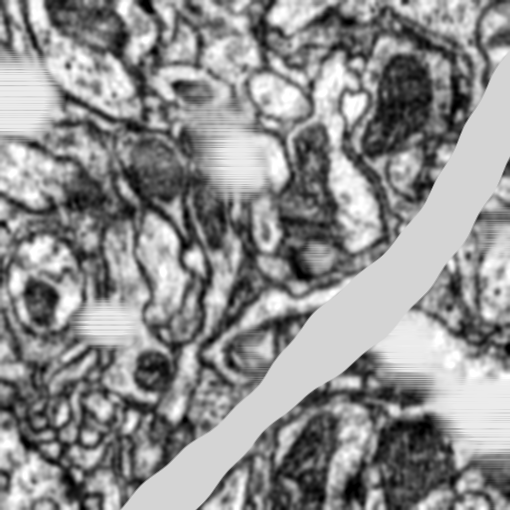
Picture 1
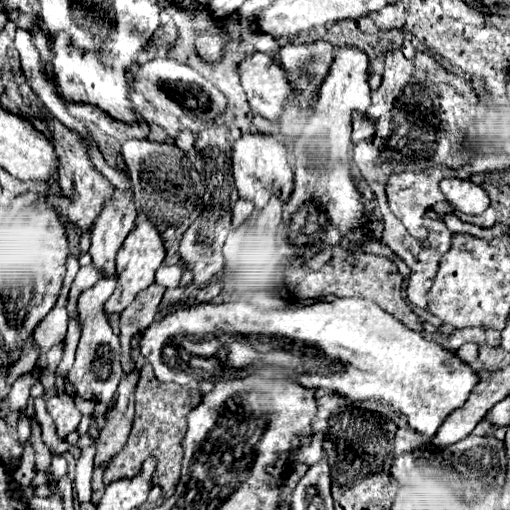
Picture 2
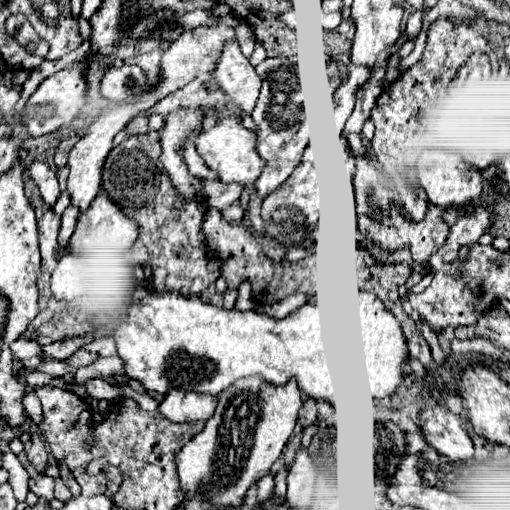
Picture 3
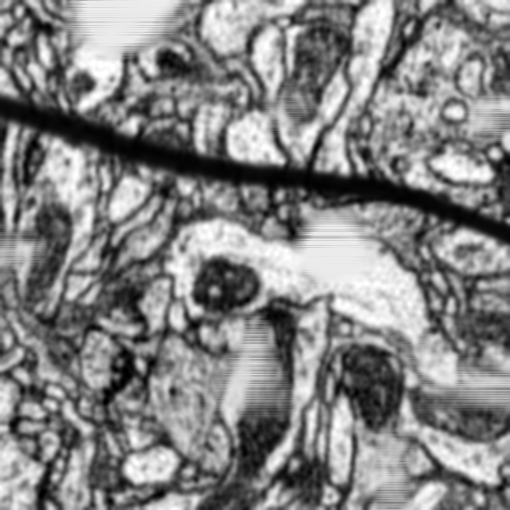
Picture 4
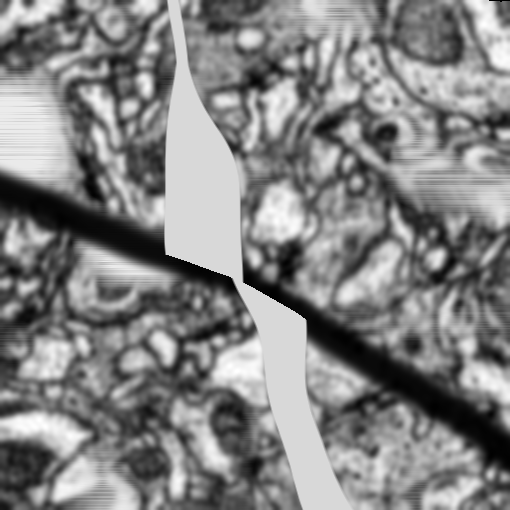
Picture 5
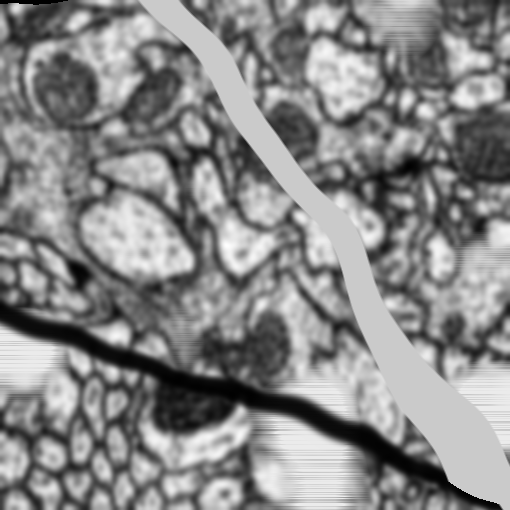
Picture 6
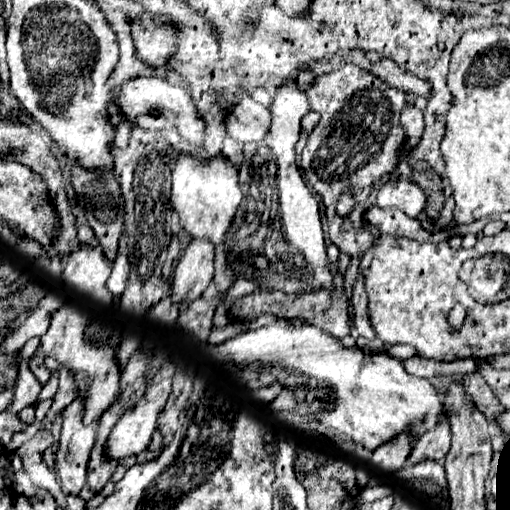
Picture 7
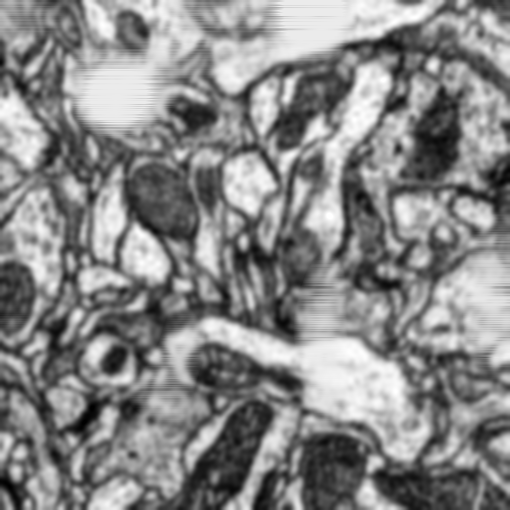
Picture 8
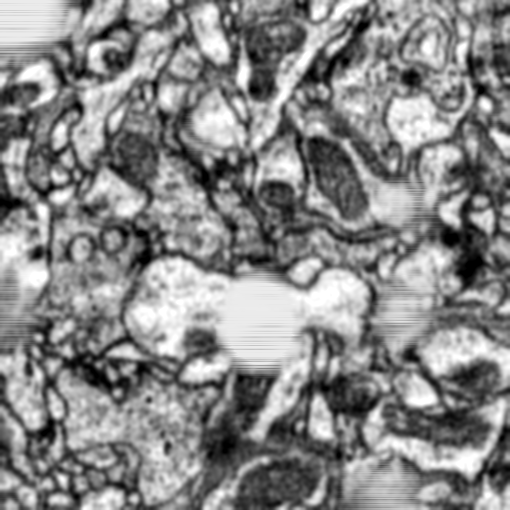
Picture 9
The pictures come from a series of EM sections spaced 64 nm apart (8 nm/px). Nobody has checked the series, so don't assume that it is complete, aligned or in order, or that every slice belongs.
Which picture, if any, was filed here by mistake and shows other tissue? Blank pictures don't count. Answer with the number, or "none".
6

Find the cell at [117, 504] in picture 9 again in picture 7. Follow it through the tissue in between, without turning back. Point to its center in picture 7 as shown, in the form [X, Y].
[134, 433]

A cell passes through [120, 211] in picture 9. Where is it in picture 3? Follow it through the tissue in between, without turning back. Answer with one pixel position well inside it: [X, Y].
[103, 227]

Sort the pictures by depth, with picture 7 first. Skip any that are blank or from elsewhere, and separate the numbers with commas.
7, 1, 2, 8, 4, 3, 9, 5

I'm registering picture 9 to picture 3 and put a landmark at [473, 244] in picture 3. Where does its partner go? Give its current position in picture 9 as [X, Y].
[459, 199]

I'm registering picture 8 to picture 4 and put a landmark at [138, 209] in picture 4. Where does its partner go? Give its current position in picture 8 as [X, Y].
[116, 290]

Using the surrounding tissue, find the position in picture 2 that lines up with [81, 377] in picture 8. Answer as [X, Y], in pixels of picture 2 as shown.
[77, 383]

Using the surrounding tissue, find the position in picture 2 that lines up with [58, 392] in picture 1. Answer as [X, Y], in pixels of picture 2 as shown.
[23, 399]

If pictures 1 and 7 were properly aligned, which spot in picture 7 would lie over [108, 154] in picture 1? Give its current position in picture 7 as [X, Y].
[53, 172]

